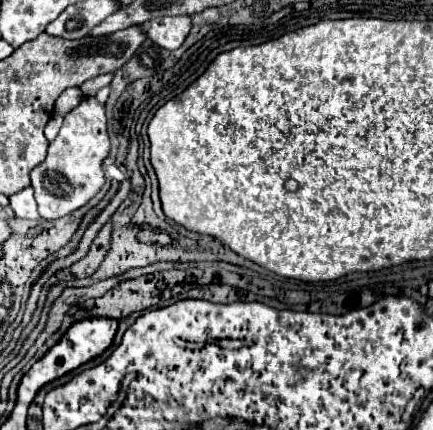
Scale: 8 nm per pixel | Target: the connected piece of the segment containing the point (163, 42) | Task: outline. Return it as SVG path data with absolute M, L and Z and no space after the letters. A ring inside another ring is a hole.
M161 16L157 20L149 22L147 36L165 50L177 50L185 42L189 30L191 30L191 18L189 16Z

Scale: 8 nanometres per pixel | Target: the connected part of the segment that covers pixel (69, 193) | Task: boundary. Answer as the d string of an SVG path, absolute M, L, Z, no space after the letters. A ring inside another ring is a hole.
M85 96L81 104L65 116L61 132L49 144L47 158L31 172L33 188L25 188L9 198L15 216L37 220L41 214L41 218L45 220L57 220L85 206L105 184L103 160L109 156L109 148L111 142L107 136L105 106L99 104L95 96ZM33 190L35 190L35 198L33 198ZM37 204L39 204L39 212L37 212Z

